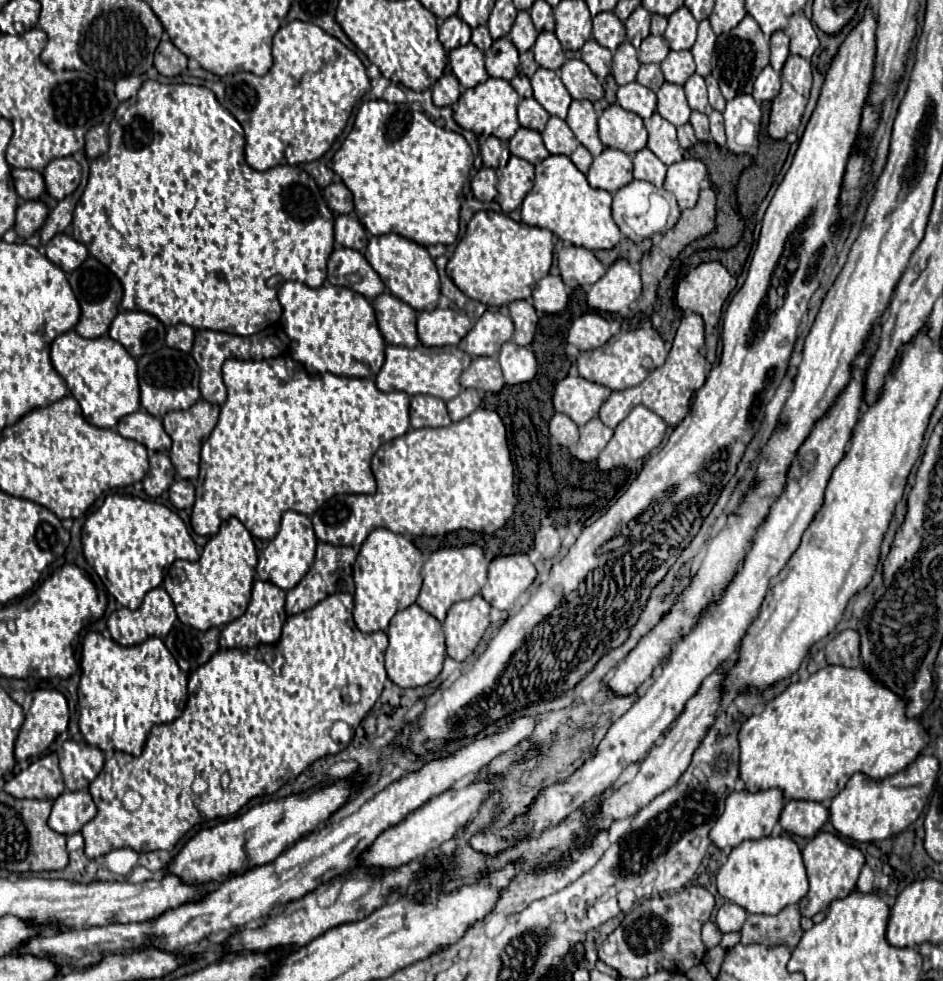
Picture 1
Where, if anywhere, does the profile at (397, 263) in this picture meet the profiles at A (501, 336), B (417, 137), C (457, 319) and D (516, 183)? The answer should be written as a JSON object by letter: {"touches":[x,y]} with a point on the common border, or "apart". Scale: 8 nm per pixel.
{"A":"apart","B":{"touches":[400,235]},"C":{"touches":[427,310]},"D":"apart"}

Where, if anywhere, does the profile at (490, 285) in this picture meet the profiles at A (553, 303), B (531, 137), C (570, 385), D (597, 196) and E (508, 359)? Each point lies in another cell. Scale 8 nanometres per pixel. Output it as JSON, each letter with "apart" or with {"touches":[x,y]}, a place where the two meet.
{"A":{"touches":[537,283]},"B":"apart","C":"apart","D":{"touches":[537,227]},"E":"apart"}

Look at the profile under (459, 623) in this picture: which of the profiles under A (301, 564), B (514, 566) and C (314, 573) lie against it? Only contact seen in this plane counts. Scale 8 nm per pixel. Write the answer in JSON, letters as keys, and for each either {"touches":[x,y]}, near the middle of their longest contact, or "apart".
{"A":"apart","B":{"touches":[485,599]},"C":"apart"}

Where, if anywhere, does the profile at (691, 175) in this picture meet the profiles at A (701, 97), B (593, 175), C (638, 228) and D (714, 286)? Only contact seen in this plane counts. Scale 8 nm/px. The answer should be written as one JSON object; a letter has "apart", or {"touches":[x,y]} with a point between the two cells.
{"A":"apart","B":"apart","C":{"touches":[673,195]},"D":"apart"}

